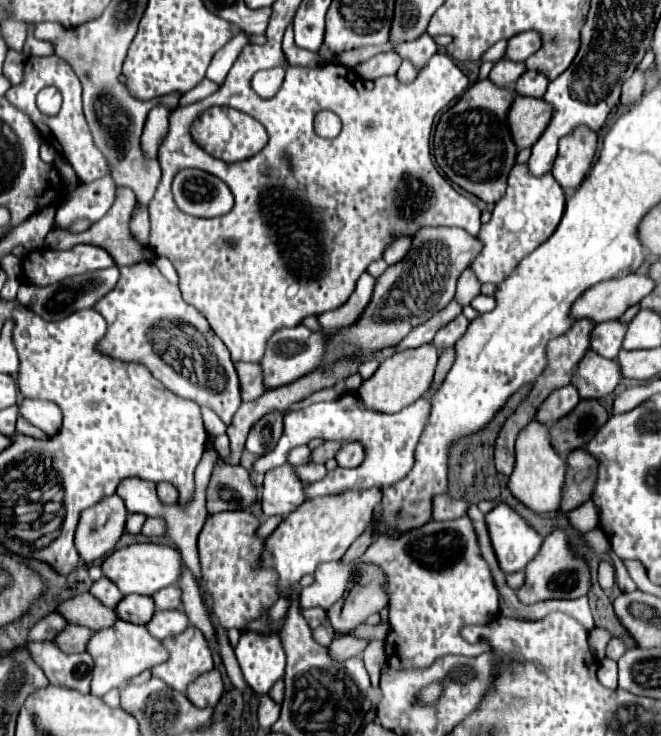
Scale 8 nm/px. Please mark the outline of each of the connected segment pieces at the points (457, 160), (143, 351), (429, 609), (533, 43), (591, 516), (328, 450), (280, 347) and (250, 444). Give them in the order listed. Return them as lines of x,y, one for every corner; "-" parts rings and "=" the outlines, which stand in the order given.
488,80
472,84
464,96
448,108
434,130
434,158
440,170
460,188
478,196
482,202
498,202
506,192
506,176
516,164
516,146
506,126
506,114
514,90
498,88
=
152,262
120,268
118,286
94,304
94,310
108,322
104,340
96,346
102,354
146,364
168,390
214,410
224,424
230,424
240,406
240,386
228,348
214,334
206,318
182,300
180,288
166,282
=
468,516
436,522
430,520
410,534
402,532
398,538
376,538
361,559
374,562
386,574
386,590
390,594
390,632
386,636
386,662
392,670
416,670
434,664
436,658
454,656
480,656
488,652
486,644
468,644
462,638
462,628
468,624
488,624
498,616
498,594
490,576
488,564
480,556
476,534
=
532,30
530,32
522,32
522,34
518,34
518,36
508,40
504,58
512,60
512,62
524,62
538,48
540,48
540,34
532,32
=
586,500
586,504
566,512
566,518
568,518
570,526
578,532
588,532
598,526
598,510
592,500
=
324,442
322,446
314,448
314,450
312,450
312,454
310,454
310,460
312,460
312,464
324,464
326,460
334,458
340,446
342,446
340,442
=
302,324
296,328
276,330
268,340
266,354
262,356
262,362
260,362
266,388
270,390
274,386
284,386
286,382
294,382
294,380
306,376
308,372
312,372
316,366
320,366
320,362
324,358
324,348
326,348
326,338
322,334
310,332
=
272,410
270,414
266,414
266,418
260,418
250,428
250,434
246,438
246,450
254,452
256,456
272,452
282,436
282,416
284,412

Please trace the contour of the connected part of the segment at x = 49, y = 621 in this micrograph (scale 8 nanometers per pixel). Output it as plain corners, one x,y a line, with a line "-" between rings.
48,614
44,616
42,620
38,620
30,632
28,632
28,640
34,642
34,640
54,640
54,636
66,626
68,622
60,616
60,614

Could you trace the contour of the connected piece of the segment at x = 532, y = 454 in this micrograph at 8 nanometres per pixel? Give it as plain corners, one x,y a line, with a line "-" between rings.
530,422
530,426
526,426
526,430
522,430
522,434
518,434
516,438
516,466
514,474
510,474
508,478
510,494
532,512
542,514
558,510
564,474
566,474
566,460
560,454
556,454
556,450
550,446
548,428
544,424

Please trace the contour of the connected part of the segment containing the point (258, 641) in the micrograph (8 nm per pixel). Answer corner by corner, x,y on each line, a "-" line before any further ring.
250,630
242,632
236,658
245,681
258,695
268,692
272,684
284,676
286,656
276,632
266,636

